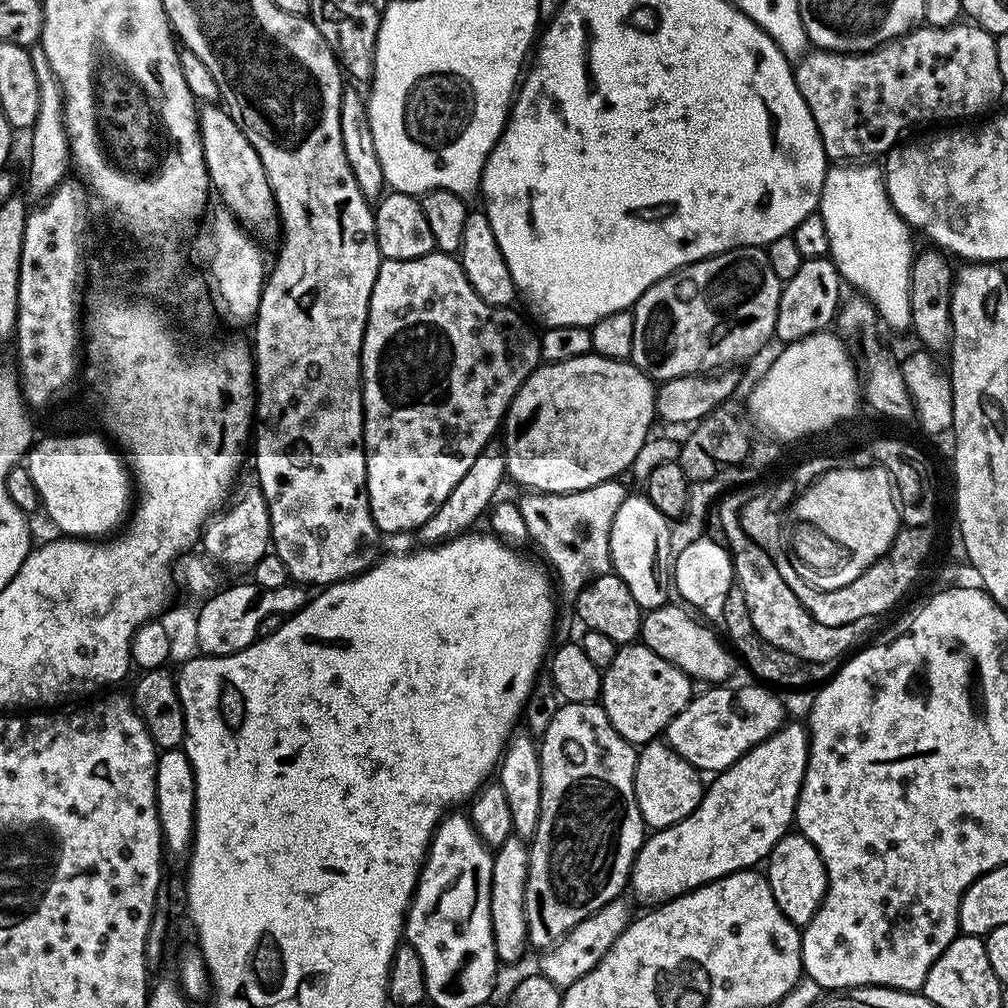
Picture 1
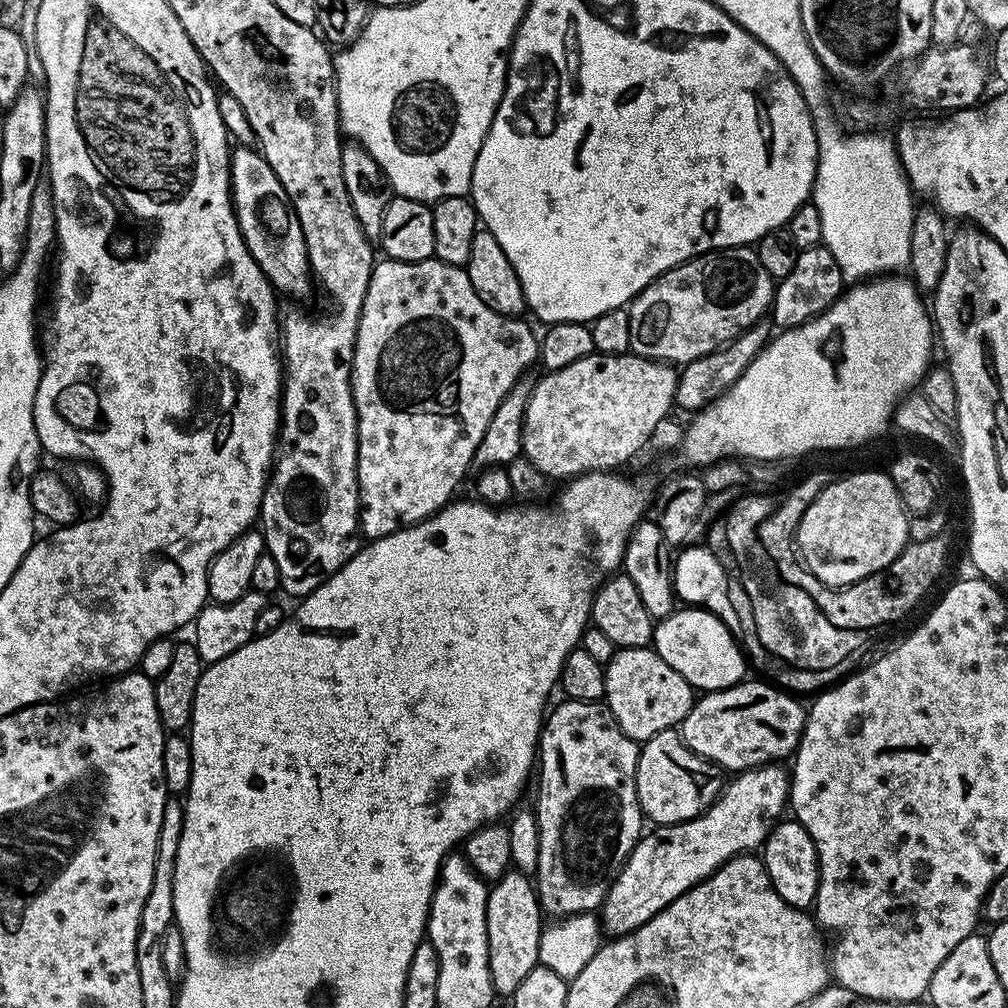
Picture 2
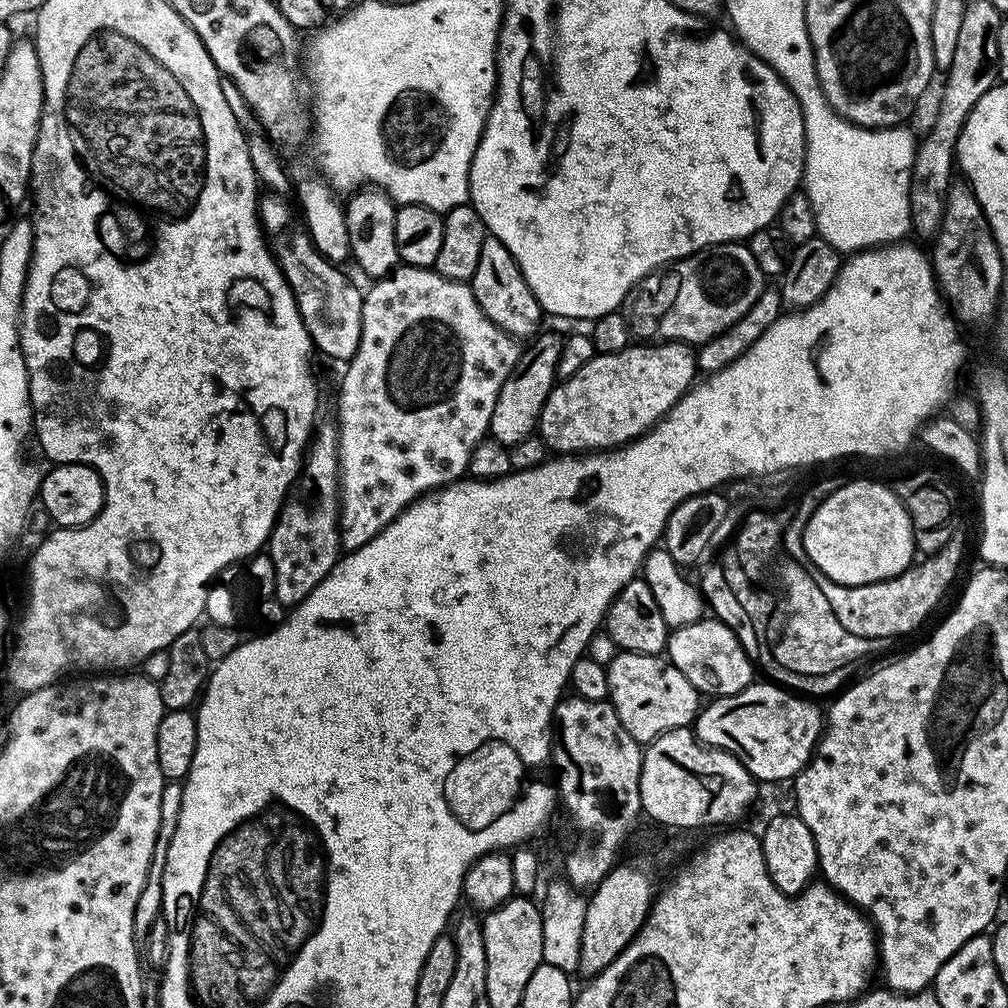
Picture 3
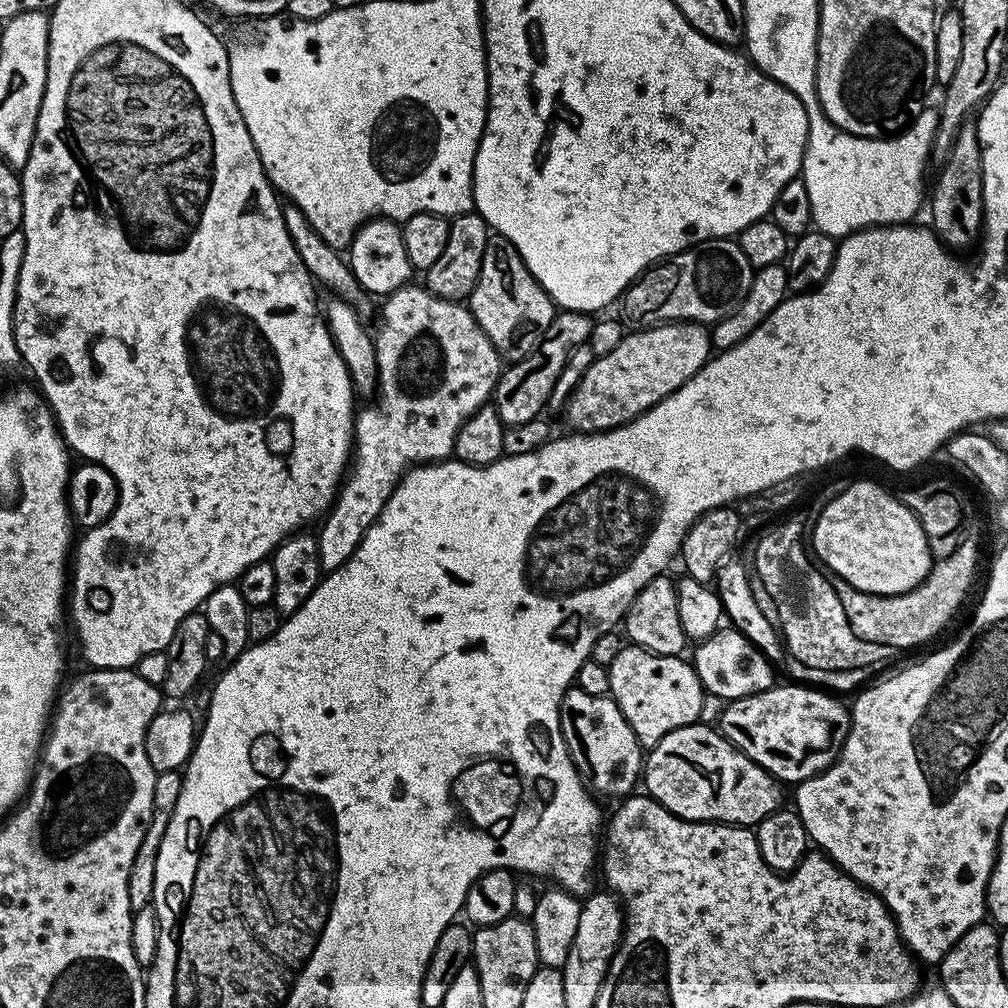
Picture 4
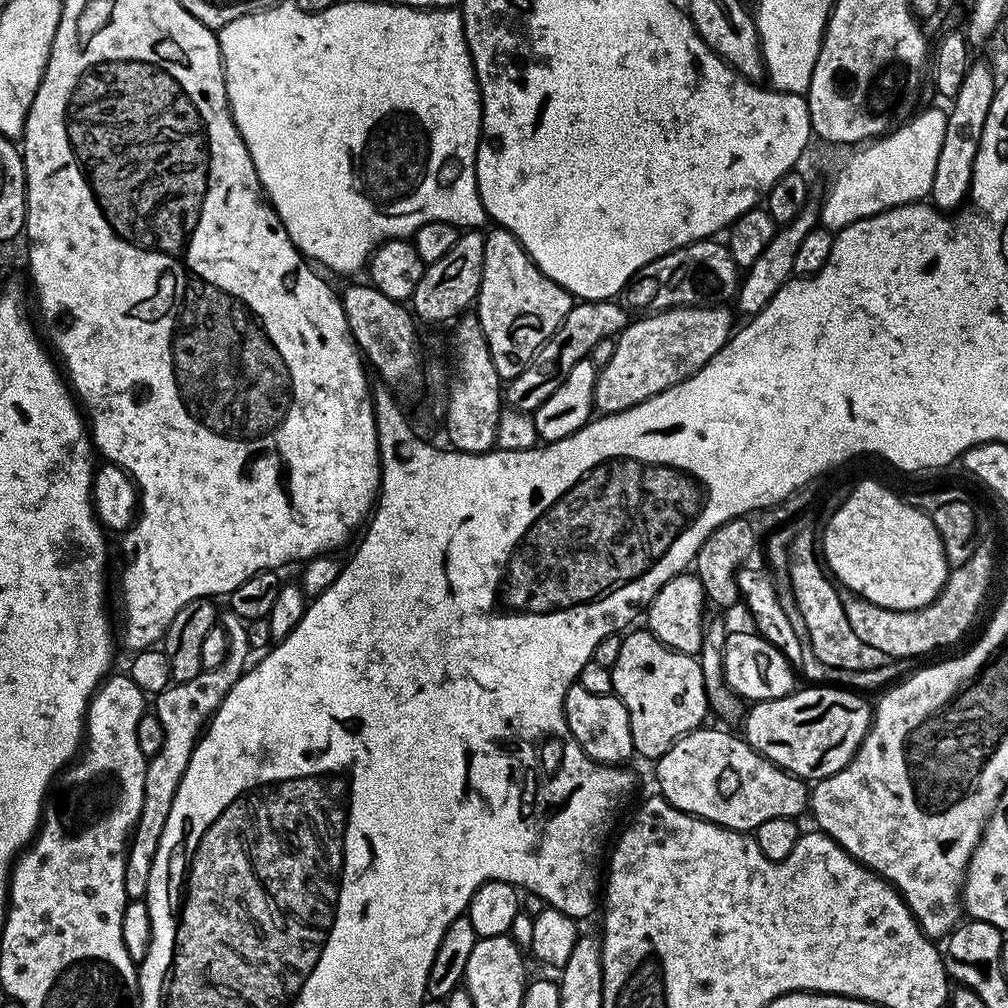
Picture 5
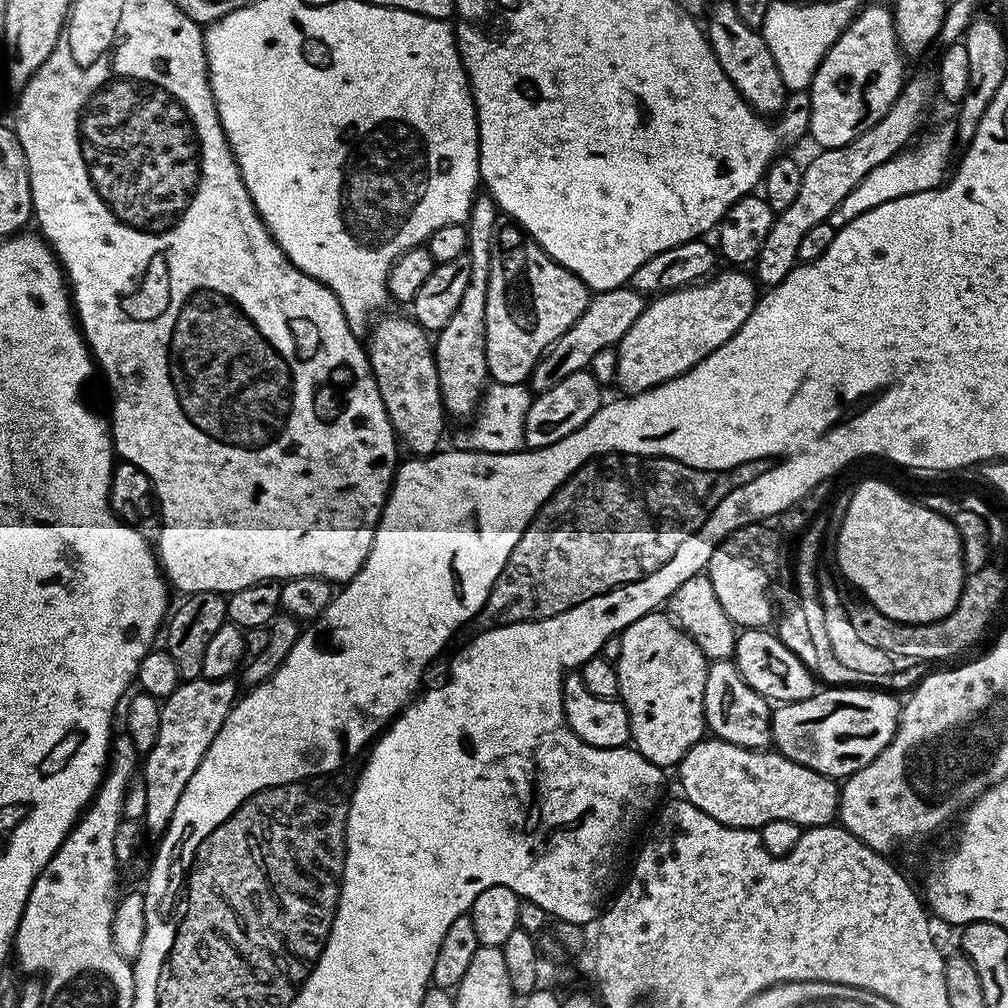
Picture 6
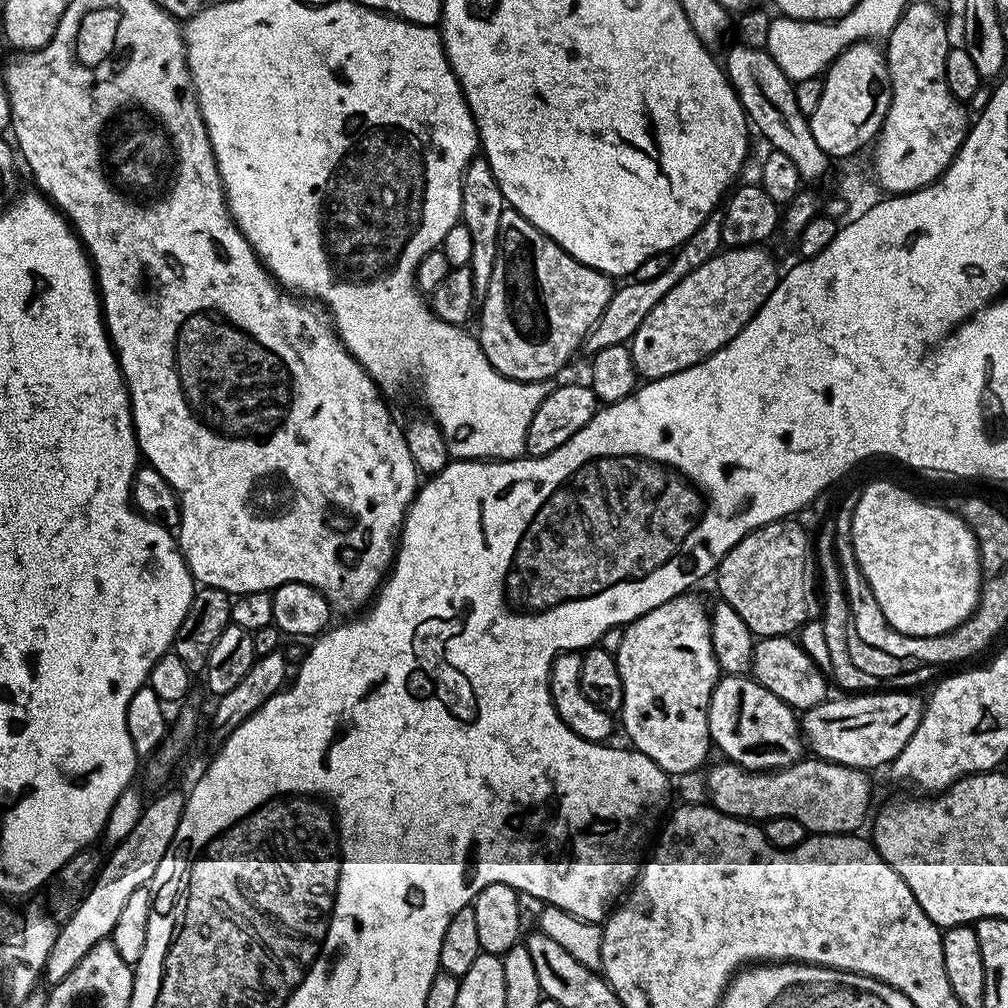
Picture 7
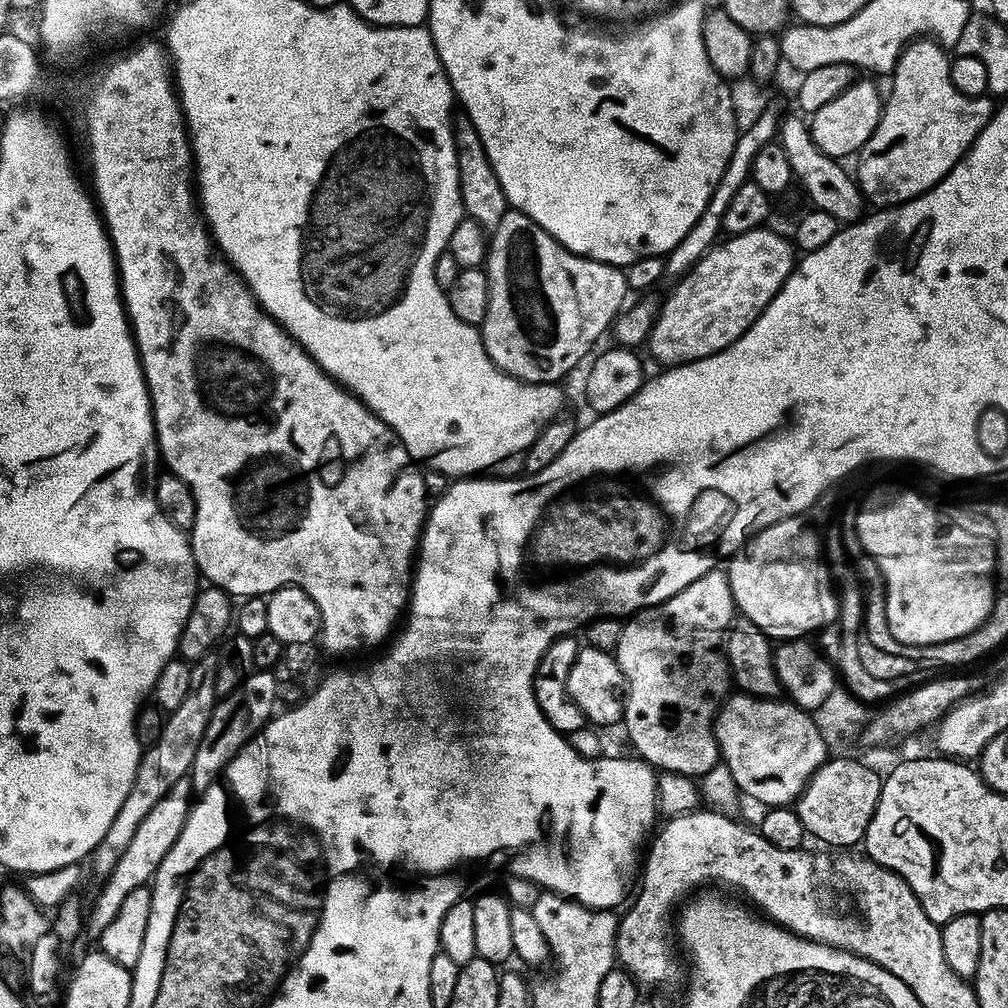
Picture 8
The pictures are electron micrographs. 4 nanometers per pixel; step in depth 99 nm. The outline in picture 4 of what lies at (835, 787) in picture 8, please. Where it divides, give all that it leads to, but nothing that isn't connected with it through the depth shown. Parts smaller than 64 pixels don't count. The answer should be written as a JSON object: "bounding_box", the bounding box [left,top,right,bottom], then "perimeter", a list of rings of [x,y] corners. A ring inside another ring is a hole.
{"bounding_box":[642,722,782,826],"perimeter":[[[705,722],[672,730],[649,749],[642,766],[647,795],[686,821],[755,826],[781,807],[782,784]]]}

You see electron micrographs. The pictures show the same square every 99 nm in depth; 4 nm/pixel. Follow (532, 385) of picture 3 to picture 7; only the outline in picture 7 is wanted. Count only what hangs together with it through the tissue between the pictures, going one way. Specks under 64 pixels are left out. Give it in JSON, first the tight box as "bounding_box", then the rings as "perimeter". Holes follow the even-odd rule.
{"bounding_box":[583,214,722,354],"perimeter":[[[713,214],[702,222],[698,230],[694,230],[694,234],[686,243],[681,244],[671,253],[670,259],[665,263],[662,274],[658,274],[658,278],[633,279],[631,282],[621,283],[624,285],[621,288],[619,285],[613,291],[602,318],[598,318],[598,322],[589,330],[588,337],[584,339],[583,351],[595,354],[598,350],[606,350],[606,346],[628,344],[632,335],[638,330],[638,326],[642,326],[646,314],[650,314],[650,310],[654,310],[654,306],[658,306],[658,302],[662,302],[662,298],[666,298],[666,294],[670,294],[670,290],[674,290],[674,286],[678,286],[678,282],[682,282],[686,274],[698,270],[702,262],[710,262],[710,258],[714,258],[721,248],[722,218],[719,214]]]}

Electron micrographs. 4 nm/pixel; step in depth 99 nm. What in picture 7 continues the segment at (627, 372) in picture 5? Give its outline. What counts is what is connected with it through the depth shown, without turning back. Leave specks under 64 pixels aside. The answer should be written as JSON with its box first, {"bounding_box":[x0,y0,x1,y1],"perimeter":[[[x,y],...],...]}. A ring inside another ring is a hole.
{"bounding_box":[630,247,778,381],"perimeter":[[[767,247],[729,248],[686,274],[632,335],[630,347],[637,377],[645,381],[678,374],[722,350],[748,325],[776,289],[778,271]]]}

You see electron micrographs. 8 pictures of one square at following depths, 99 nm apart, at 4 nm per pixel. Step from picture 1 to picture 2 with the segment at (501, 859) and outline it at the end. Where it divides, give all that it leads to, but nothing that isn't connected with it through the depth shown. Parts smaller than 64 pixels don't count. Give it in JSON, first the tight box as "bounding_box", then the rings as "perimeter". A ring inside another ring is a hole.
{"bounding_box":[486,870,546,998],"perimeter":[[[510,870],[489,887],[486,938],[492,990],[497,997],[511,998],[526,974],[538,967],[538,942],[546,927],[545,921],[540,921],[540,916],[542,909],[535,883],[525,873]]]}

